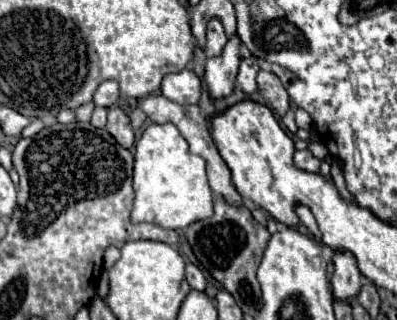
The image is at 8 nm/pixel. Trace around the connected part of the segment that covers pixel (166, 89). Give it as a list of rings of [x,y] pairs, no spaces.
[[[183,69],[179,73],[171,73],[163,77],[161,95],[179,105],[193,105],[201,95],[201,81],[193,73],[193,69]]]

